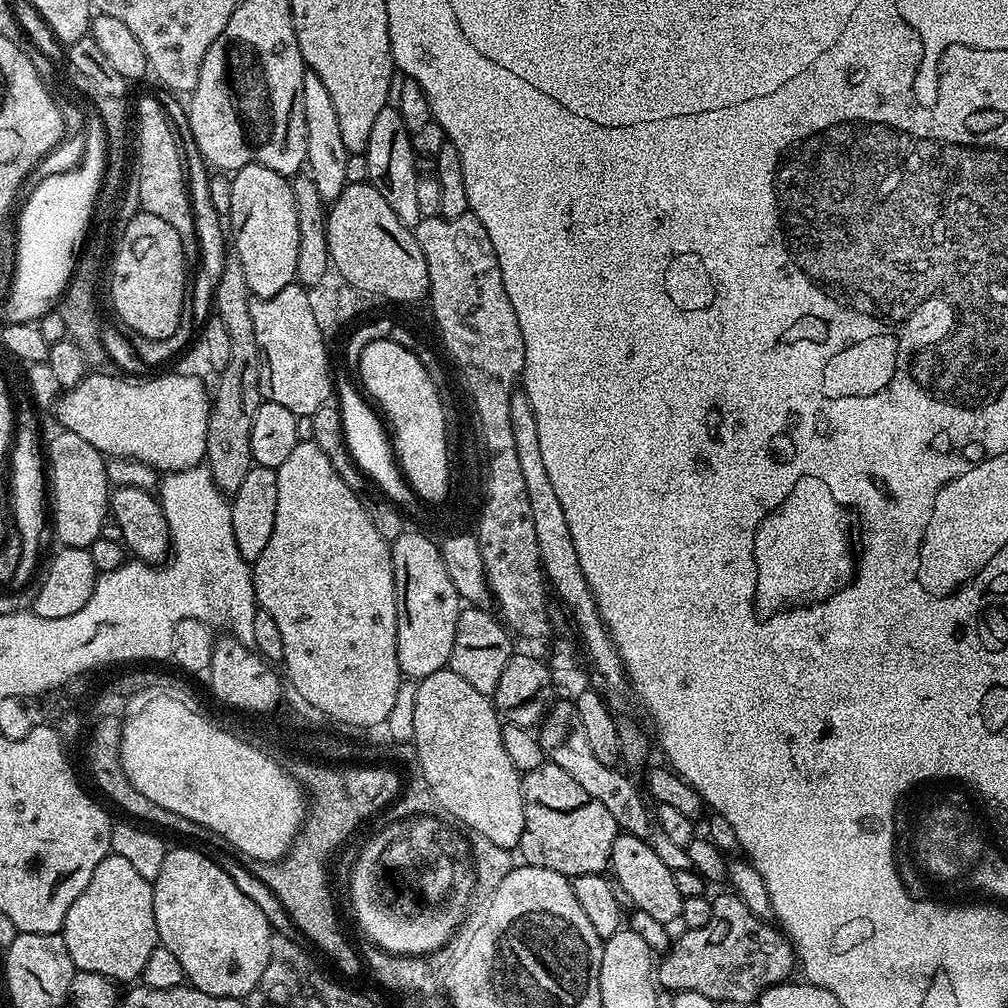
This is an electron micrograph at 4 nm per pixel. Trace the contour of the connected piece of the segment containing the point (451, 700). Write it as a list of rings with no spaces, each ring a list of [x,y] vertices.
[[[449,667],[430,674],[416,684],[411,743],[416,744],[415,763],[422,766],[428,789],[441,809],[445,808],[454,819],[461,820],[467,831],[482,834],[482,838],[490,838],[490,842],[498,846],[512,850],[519,845],[524,829],[524,799],[520,785],[522,774],[514,762],[510,762],[506,746],[502,746],[502,717],[489,697],[474,690],[470,682],[458,678],[458,674],[454,674]]]

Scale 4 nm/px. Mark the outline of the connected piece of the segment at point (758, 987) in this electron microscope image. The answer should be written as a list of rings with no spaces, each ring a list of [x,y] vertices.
[[[737,895],[715,897],[710,922],[681,931],[681,936],[671,941],[655,969],[655,979],[661,989],[673,993],[706,994],[706,998],[721,1005],[751,1005],[767,988],[785,983],[792,967],[798,964],[792,941],[777,925],[776,928],[767,919],[754,915]]]

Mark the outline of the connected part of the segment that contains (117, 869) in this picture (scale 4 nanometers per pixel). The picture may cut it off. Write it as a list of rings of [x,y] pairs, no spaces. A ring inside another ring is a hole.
[[[109,854],[102,858],[102,862],[98,862],[98,866],[94,866],[94,874],[90,877],[86,890],[82,890],[82,894],[74,898],[74,906],[66,910],[62,935],[72,965],[79,971],[102,974],[117,982],[139,981],[146,970],[146,962],[150,959],[150,954],[154,954],[160,938],[158,926],[154,922],[152,884],[146,878],[142,878],[142,874],[138,874],[138,870],[134,870],[134,866],[126,862],[126,858]]]

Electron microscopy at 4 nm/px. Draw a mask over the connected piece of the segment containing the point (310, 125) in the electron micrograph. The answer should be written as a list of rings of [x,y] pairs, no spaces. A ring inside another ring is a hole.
[[[305,71],[302,78],[302,114],[306,117],[306,172],[311,176],[318,194],[326,202],[334,201],[348,184],[346,178],[346,158],[349,152],[342,143],[342,134],[338,126],[338,113],[334,111],[334,102],[318,74]]]

